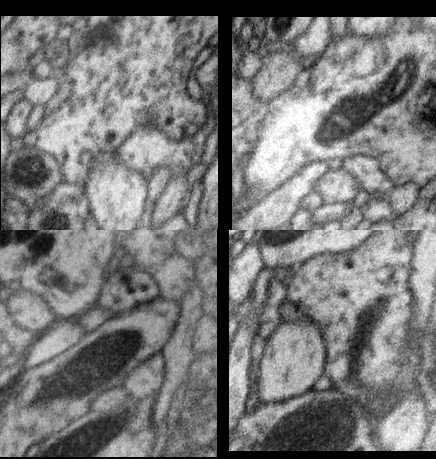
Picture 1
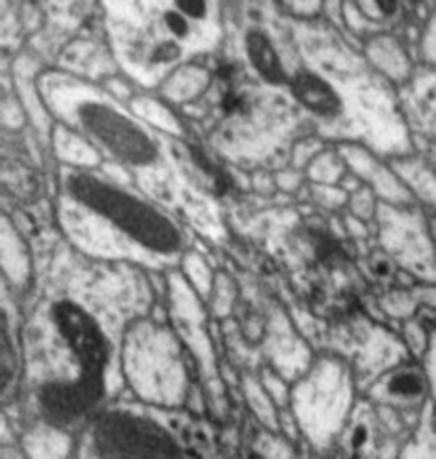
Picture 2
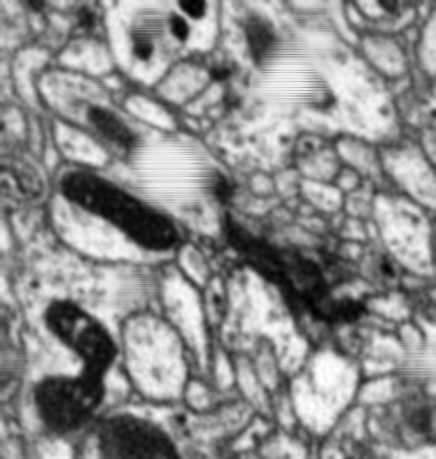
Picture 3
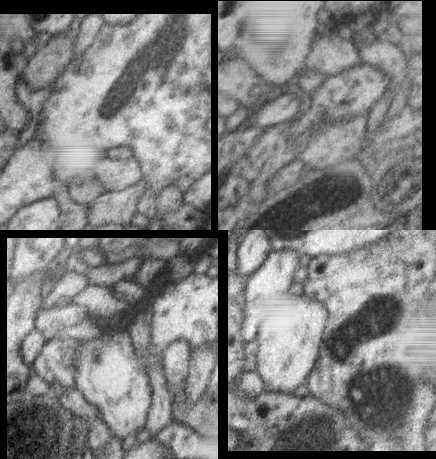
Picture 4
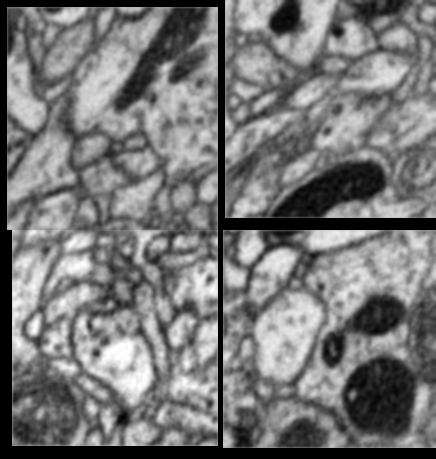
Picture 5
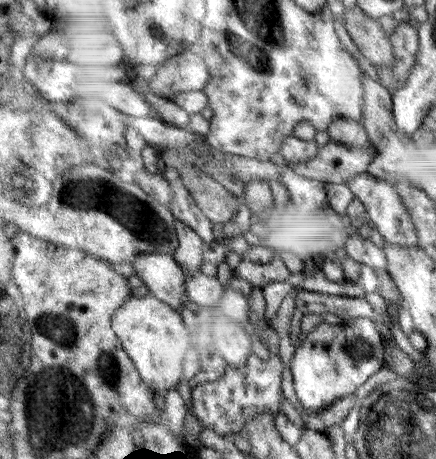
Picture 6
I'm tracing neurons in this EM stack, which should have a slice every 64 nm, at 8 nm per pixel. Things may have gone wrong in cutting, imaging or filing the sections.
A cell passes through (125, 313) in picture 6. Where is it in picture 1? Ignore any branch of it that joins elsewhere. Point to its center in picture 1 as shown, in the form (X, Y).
(294, 357)

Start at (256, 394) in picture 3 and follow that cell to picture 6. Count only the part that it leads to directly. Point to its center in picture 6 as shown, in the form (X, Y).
(231, 342)

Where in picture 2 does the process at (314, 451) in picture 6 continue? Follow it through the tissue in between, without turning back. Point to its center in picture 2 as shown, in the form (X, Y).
(272, 448)

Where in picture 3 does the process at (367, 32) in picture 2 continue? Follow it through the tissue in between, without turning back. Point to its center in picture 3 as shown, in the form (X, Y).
(408, 15)

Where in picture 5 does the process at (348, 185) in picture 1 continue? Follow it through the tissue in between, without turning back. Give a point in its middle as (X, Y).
(139, 165)

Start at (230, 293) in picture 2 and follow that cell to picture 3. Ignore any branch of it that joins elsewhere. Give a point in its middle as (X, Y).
(223, 377)

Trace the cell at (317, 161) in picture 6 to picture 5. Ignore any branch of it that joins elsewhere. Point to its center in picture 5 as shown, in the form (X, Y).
(102, 178)

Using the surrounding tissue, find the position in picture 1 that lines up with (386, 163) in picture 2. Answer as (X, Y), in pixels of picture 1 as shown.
(281, 179)

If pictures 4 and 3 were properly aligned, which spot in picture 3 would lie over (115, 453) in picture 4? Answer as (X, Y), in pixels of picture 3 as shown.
(327, 445)

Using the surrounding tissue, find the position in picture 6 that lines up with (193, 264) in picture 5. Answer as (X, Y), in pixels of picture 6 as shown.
(254, 278)

